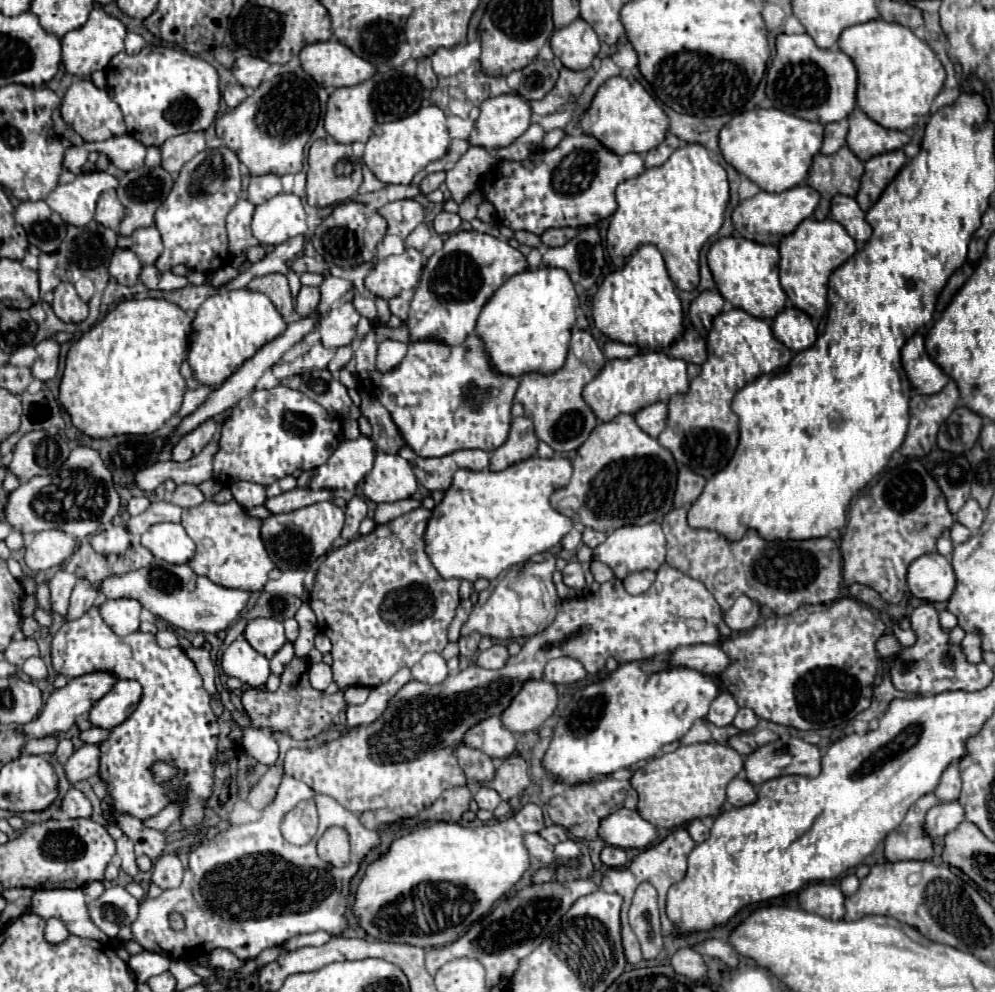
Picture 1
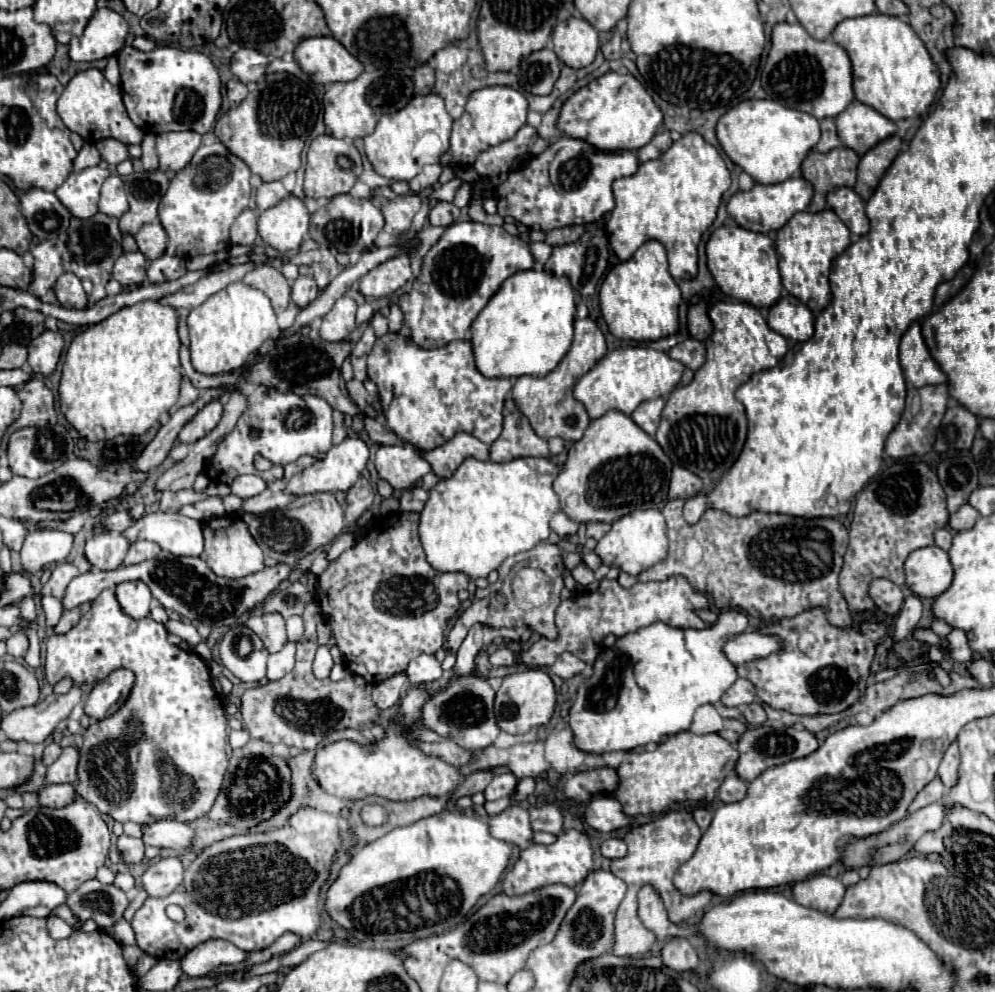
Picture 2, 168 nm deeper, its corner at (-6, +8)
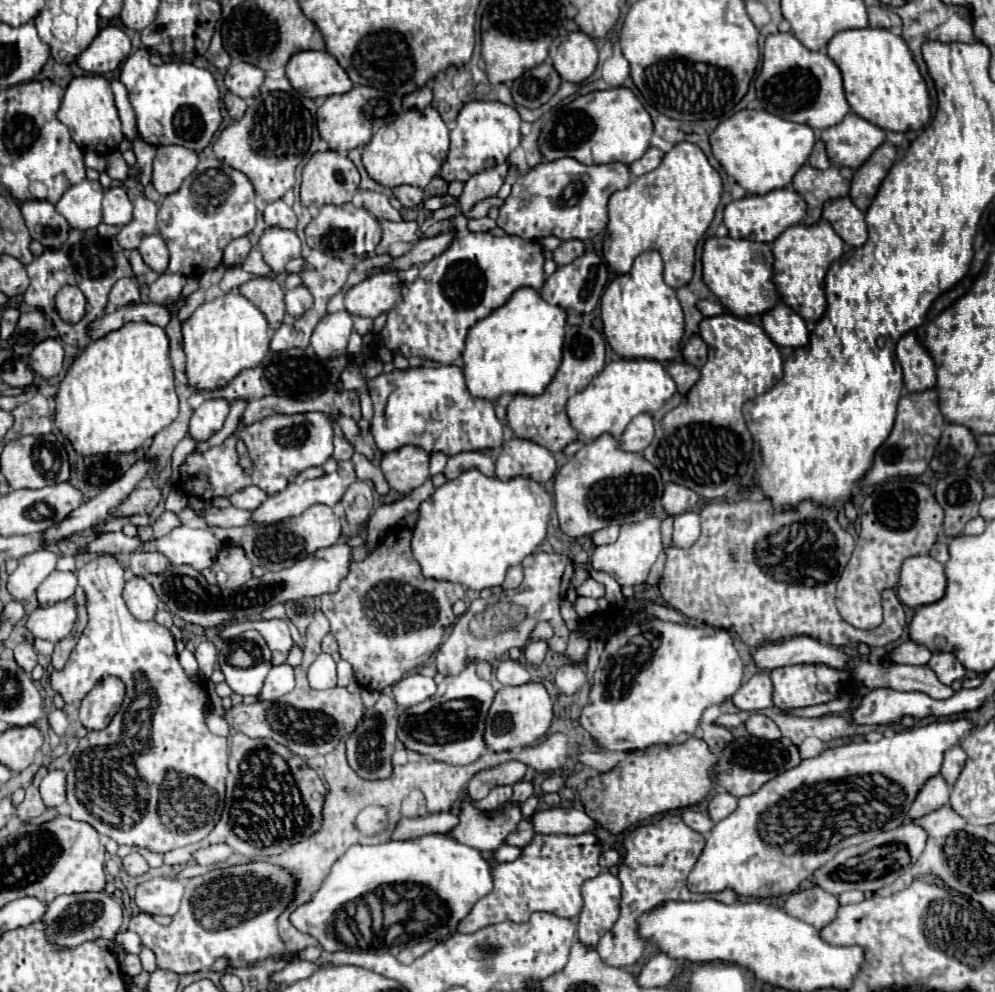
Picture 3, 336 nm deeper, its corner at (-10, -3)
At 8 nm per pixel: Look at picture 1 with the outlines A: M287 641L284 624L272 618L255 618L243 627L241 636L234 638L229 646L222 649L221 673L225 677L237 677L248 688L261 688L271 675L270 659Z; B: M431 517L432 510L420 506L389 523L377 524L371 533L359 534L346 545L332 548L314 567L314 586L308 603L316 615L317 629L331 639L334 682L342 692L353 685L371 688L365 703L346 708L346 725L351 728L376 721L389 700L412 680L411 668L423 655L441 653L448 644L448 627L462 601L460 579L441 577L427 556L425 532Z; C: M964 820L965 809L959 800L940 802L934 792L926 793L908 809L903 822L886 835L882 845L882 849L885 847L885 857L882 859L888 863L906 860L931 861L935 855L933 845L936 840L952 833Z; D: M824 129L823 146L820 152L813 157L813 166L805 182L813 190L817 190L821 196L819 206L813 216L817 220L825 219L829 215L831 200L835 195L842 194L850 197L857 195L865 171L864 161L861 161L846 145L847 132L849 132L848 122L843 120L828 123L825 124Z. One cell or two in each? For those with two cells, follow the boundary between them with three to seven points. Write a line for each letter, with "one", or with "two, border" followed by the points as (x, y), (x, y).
A: two, border (243, 633), (244, 638), (269, 660)
B: two, border (410, 668), (399, 668), (386, 681), (371, 688)
C: two, border (939, 801), (925, 814), (923, 825), (925, 831), (935, 840)
D: two, border (845, 144), (831, 154), (819, 152)

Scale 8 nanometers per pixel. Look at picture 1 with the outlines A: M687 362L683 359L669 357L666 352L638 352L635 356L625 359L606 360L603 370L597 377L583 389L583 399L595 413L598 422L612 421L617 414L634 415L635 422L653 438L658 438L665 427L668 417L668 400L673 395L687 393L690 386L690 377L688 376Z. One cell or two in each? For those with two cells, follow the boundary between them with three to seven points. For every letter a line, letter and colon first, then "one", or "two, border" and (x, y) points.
A: two, border (667, 402), (657, 400), (647, 404), (633, 414)

